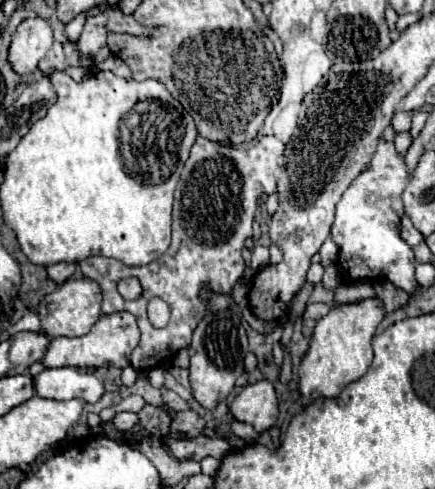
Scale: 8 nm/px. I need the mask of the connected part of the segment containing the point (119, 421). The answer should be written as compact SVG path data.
M118 412L112 422L114 422L114 426L116 426L120 432L128 432L128 430L132 430L132 426L138 422L138 416L132 414L132 412Z

